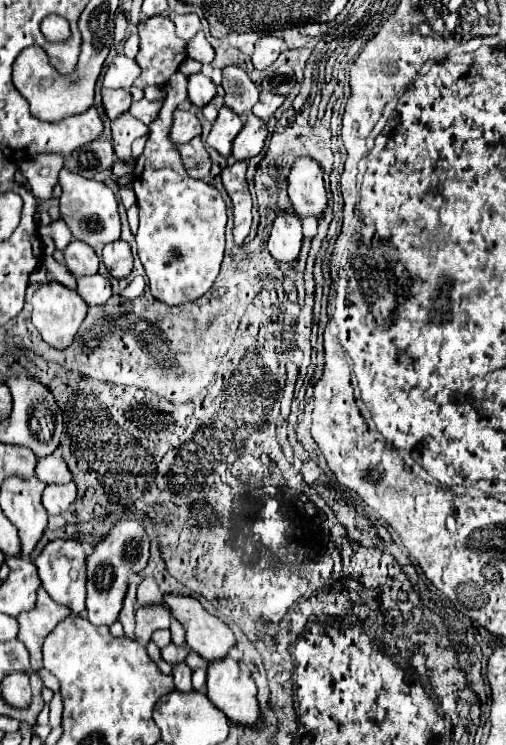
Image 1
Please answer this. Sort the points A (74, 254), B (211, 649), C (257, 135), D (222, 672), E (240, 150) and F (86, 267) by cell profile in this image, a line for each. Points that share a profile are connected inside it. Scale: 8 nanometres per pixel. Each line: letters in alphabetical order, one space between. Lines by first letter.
A F
B
C E
D

